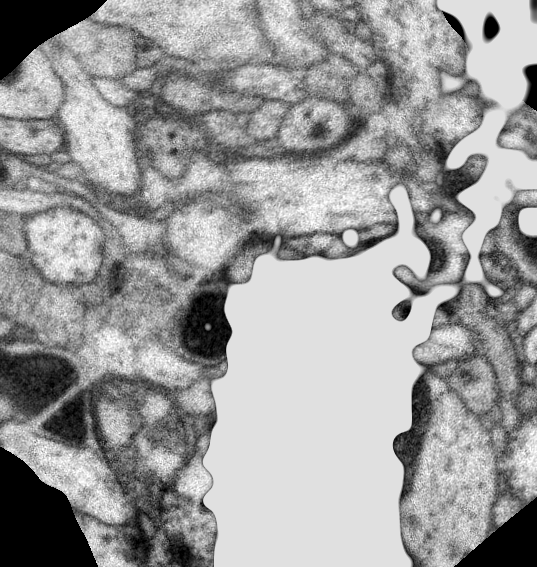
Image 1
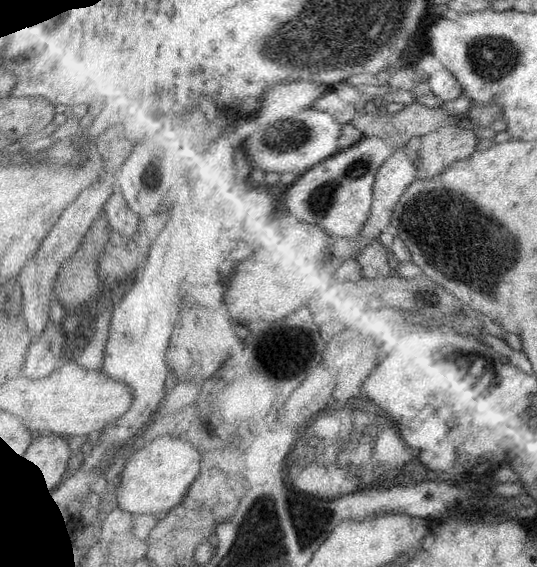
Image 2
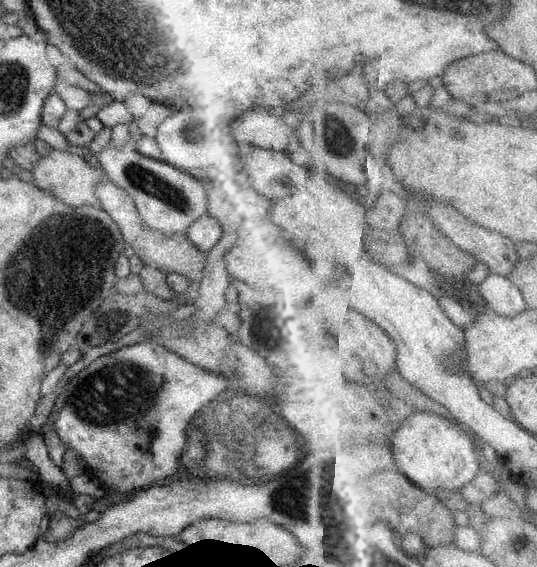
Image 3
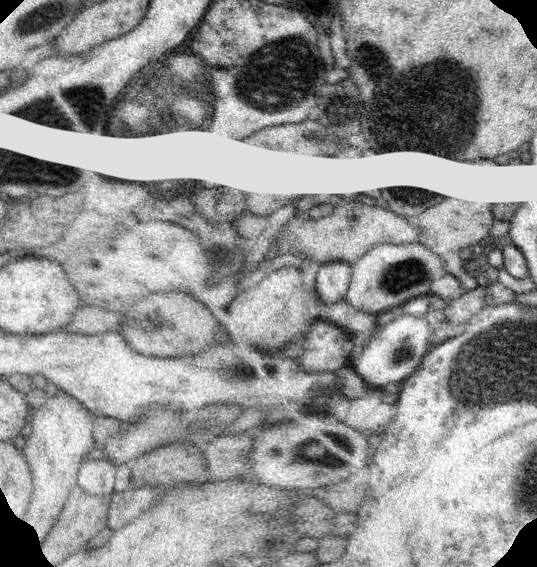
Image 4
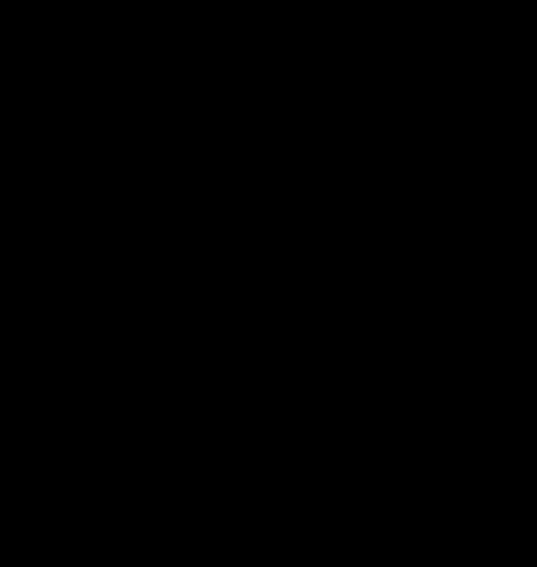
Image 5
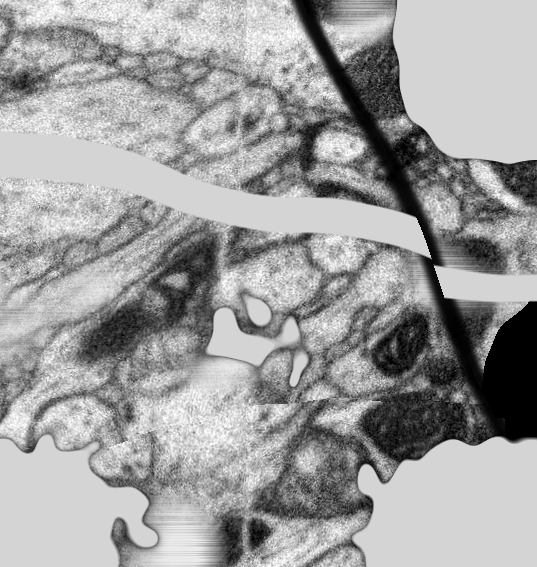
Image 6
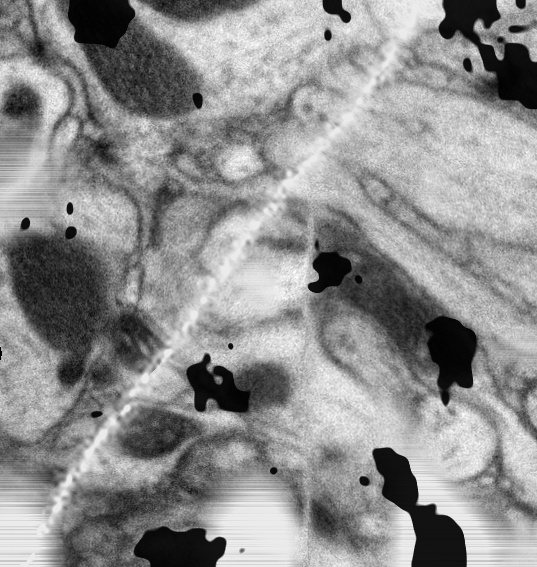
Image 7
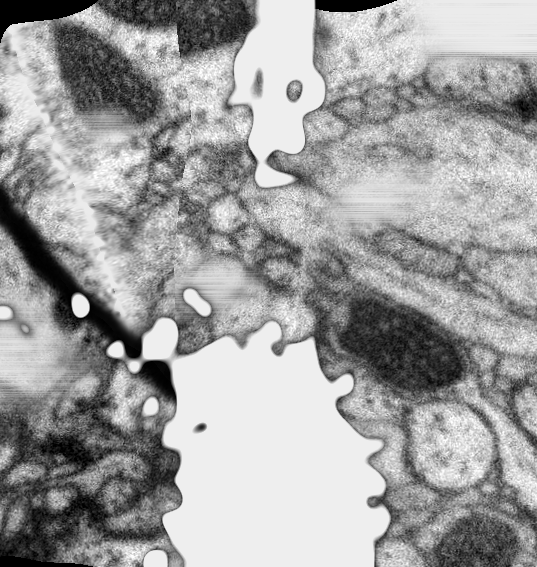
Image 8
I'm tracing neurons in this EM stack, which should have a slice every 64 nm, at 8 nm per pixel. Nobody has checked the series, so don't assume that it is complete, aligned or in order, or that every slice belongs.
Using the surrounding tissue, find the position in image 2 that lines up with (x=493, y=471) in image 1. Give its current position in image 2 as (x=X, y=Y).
(x=536, y=144)

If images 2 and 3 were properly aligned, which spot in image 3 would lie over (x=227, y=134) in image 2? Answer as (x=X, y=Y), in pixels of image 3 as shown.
(x=240, y=133)

